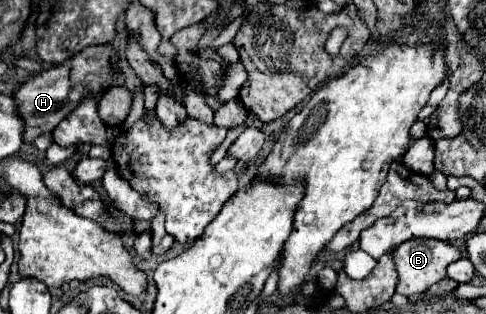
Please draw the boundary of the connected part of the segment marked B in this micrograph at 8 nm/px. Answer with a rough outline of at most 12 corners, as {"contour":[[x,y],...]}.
{"contour":[[415,238],[395,248],[397,292],[427,292],[461,252]]}

